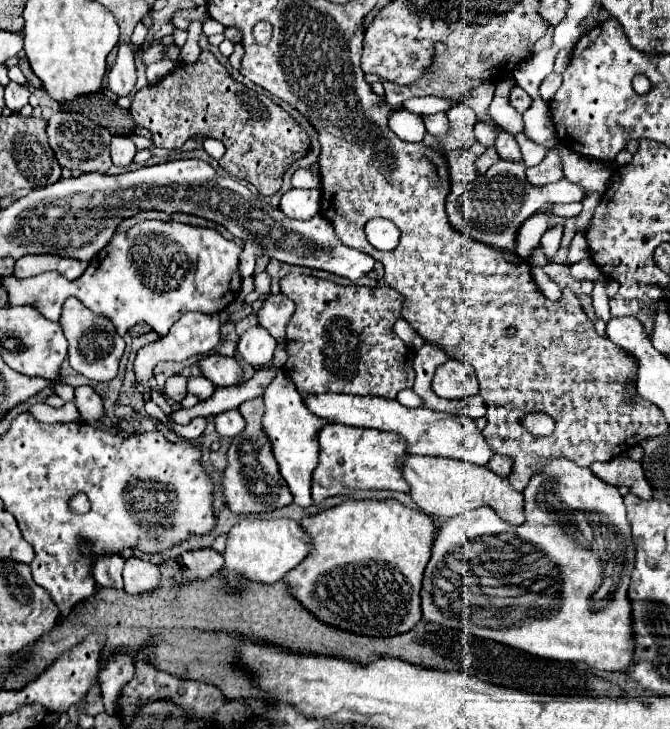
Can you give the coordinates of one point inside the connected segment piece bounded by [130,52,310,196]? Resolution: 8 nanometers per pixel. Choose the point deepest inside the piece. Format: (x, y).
(261, 140)

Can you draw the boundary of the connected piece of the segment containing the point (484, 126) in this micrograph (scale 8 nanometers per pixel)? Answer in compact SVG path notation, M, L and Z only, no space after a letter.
M478 121L474 126L476 140L486 147L494 144L496 132L498 132L498 126L494 126L492 122Z

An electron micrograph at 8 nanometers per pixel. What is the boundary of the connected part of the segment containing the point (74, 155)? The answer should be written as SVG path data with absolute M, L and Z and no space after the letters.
M78 112L54 114L48 120L48 138L50 138L50 146L56 152L56 160L60 166L66 166L78 172L102 172L102 174L108 172L108 168L112 166L112 160L110 160L112 134L106 128L96 126L92 120L88 120L86 116Z

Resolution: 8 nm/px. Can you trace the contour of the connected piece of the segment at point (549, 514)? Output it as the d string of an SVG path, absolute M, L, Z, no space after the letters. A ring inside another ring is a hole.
M554 458L534 472L524 498L526 522L522 526L502 524L488 506L454 516L440 526L422 580L422 618L426 622L440 620L442 626L460 628L478 638L508 644L534 656L586 662L596 670L626 672L634 660L634 630L628 598L634 542L618 488L598 480L590 468L582 468L566 458ZM606 574L608 578L618 578L618 588L602 612L592 612L590 600L602 586Z

